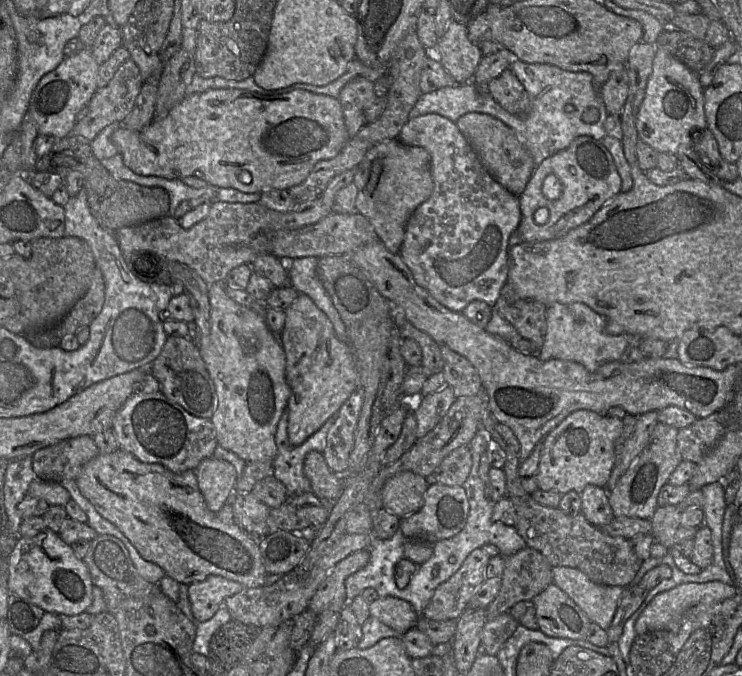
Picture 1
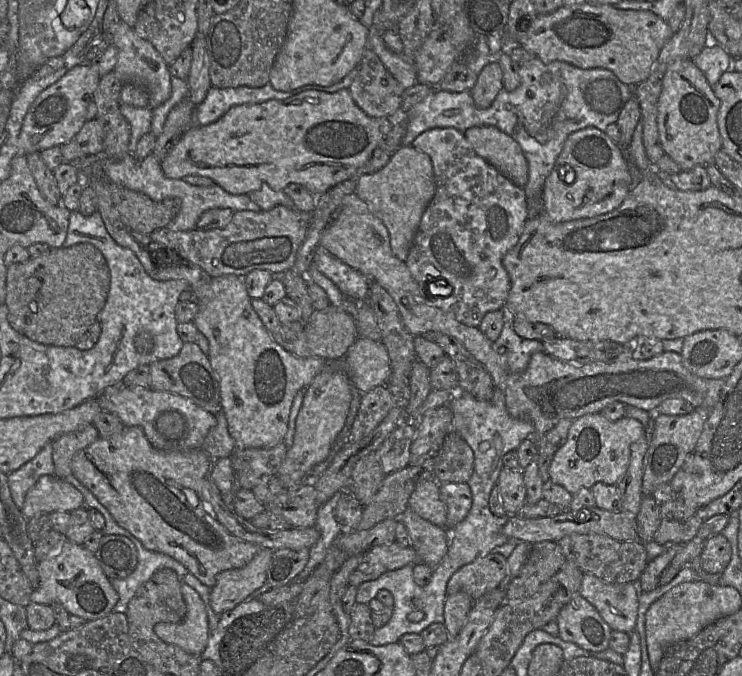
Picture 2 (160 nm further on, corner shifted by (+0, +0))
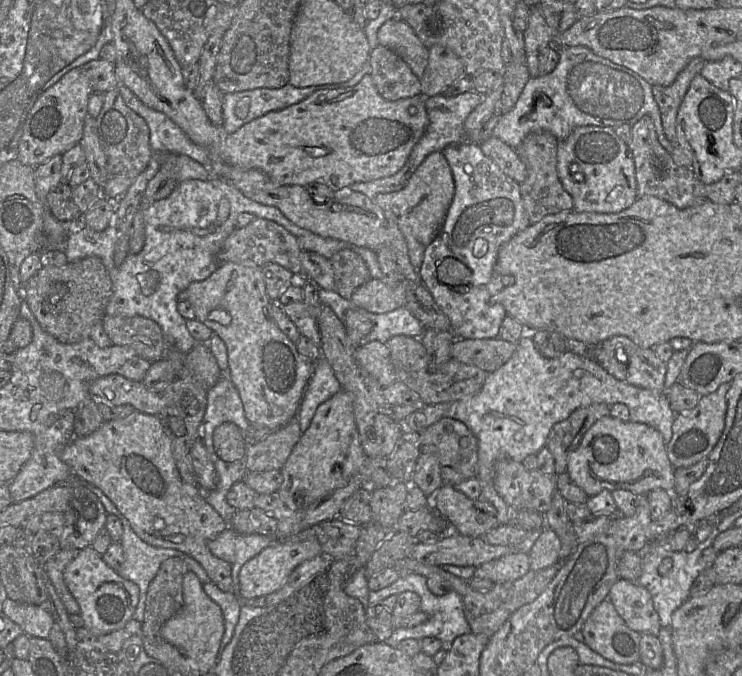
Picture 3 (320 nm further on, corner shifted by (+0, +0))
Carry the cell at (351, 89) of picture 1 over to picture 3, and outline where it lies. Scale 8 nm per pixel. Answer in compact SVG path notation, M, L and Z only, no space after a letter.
M378 45L370 51L369 74L378 93L388 101L421 95L420 80L394 51Z

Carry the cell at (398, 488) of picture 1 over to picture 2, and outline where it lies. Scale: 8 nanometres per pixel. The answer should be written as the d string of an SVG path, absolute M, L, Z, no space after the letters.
M428 479L418 483L409 497L408 507L420 517L447 530L447 514L441 499L439 483Z

